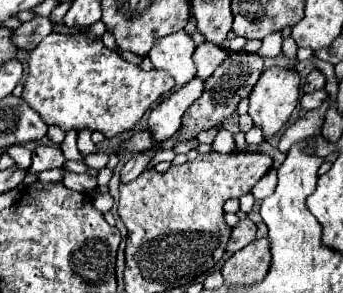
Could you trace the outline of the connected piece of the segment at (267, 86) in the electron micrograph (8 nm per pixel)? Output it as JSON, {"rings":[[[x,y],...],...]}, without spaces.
{"rings":[[[289,68],[265,70],[249,96],[249,116],[267,136],[273,136],[291,116],[299,100],[299,74]]]}

